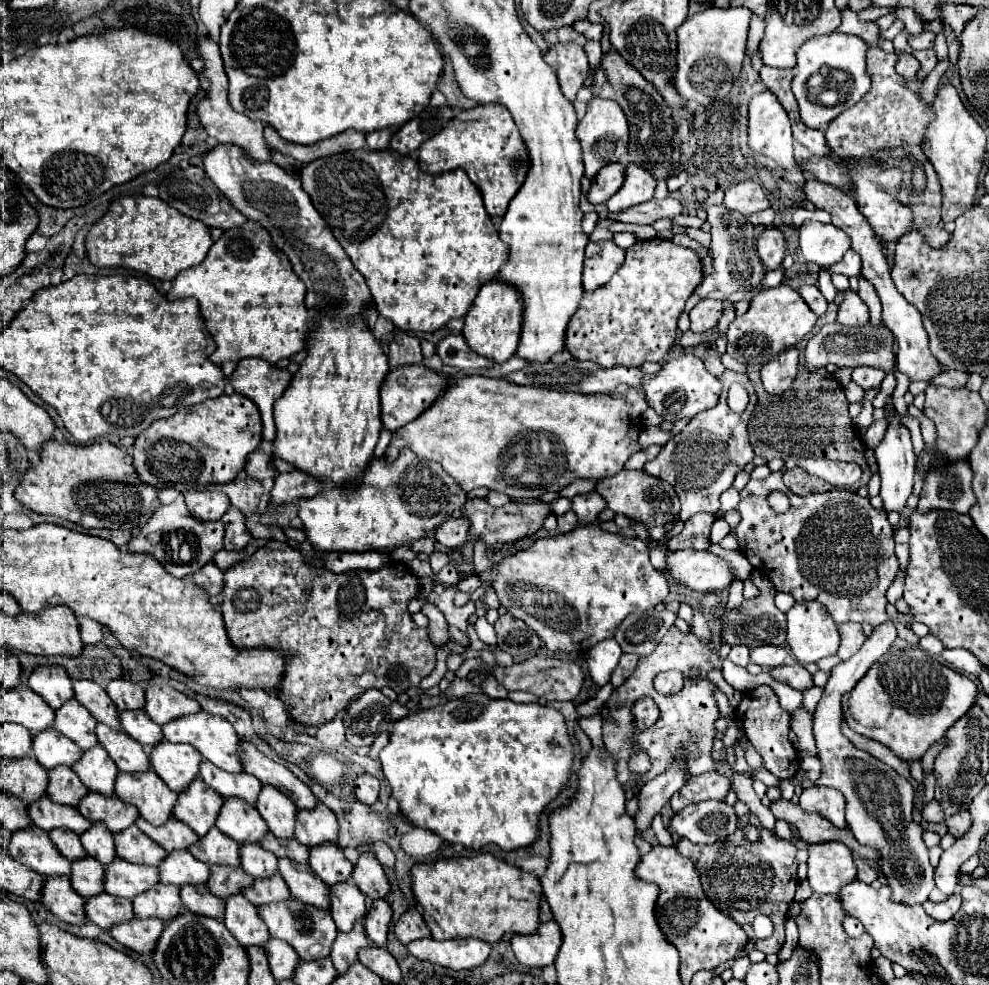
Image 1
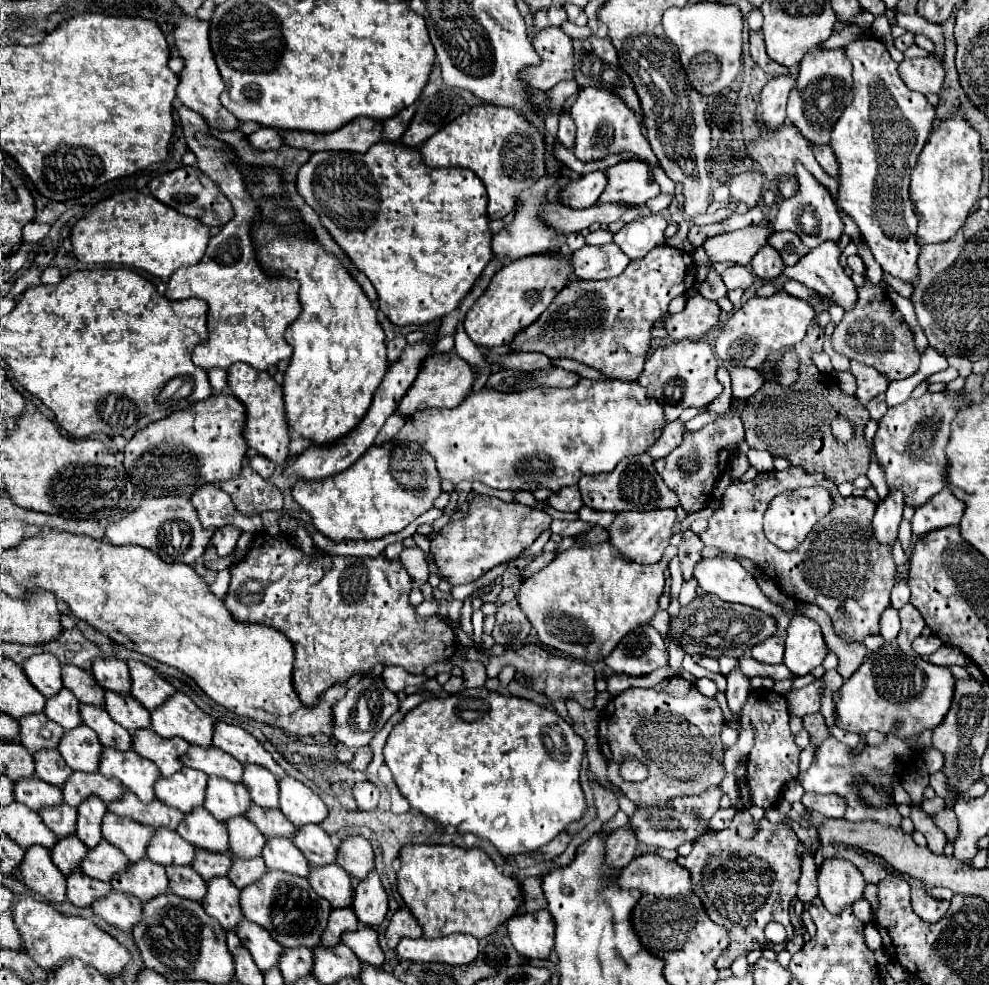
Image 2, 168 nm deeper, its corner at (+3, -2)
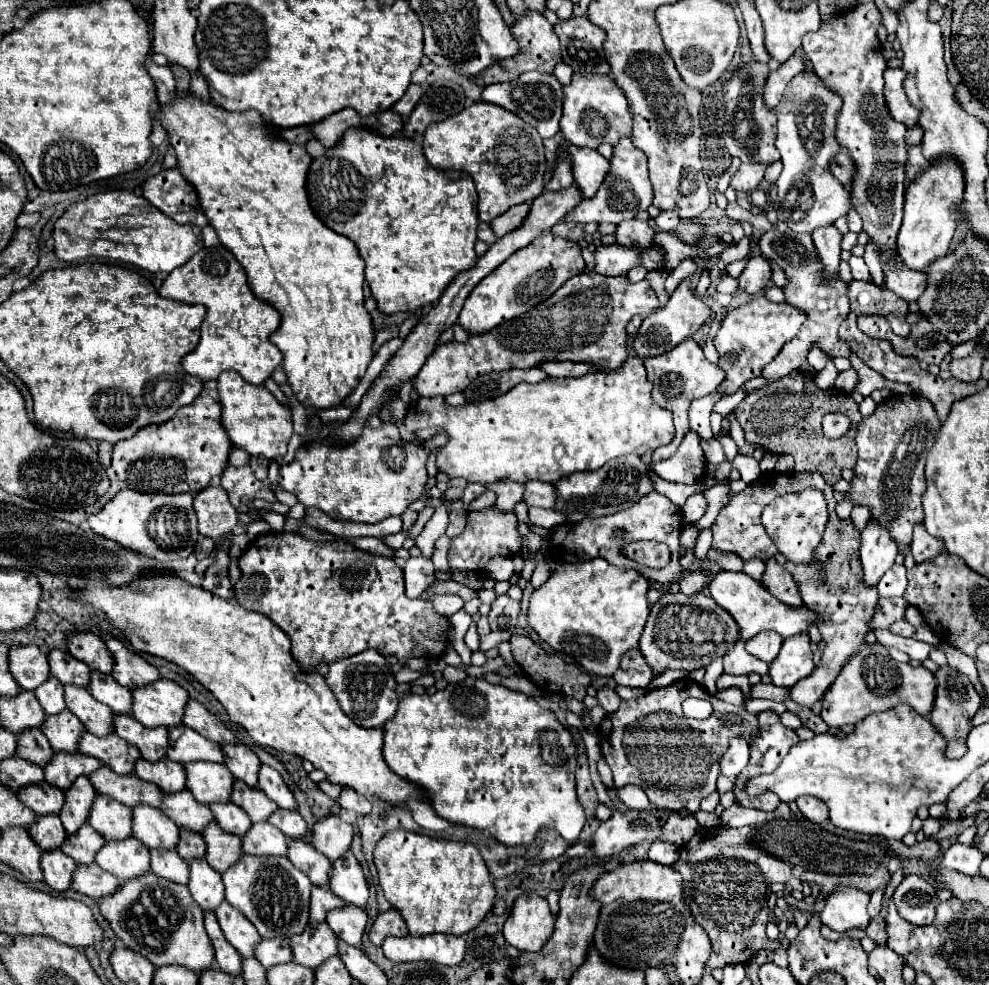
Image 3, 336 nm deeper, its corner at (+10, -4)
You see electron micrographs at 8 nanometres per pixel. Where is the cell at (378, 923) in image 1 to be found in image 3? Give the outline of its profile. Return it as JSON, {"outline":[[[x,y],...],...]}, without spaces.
{"outline":[[[347,853],[343,859],[333,863],[329,889],[337,897],[341,897],[347,905],[365,909],[369,899],[369,885],[367,885],[363,867],[359,865],[353,853]]]}

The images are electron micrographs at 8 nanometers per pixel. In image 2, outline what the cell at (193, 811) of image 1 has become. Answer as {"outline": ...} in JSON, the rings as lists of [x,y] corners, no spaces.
{"outline":[[[182,767],[178,773],[170,777],[158,777],[158,785],[154,787],[156,799],[164,801],[170,807],[178,807],[182,813],[190,813],[194,807],[204,803],[204,793],[206,793],[206,773],[198,773],[190,767]]]}

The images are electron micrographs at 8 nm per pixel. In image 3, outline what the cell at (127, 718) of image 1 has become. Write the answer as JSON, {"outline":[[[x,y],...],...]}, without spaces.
{"outline":[[[91,671],[91,683],[89,691],[91,695],[99,701],[109,705],[117,715],[131,715],[131,705],[133,705],[133,695],[129,689],[119,687],[111,675],[99,675]]]}

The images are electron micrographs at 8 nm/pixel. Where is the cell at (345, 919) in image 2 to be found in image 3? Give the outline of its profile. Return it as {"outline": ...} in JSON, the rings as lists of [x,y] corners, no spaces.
{"outline":[[[313,887],[311,891],[311,927],[319,927],[325,923],[325,917],[331,909],[341,909],[343,899],[339,899],[333,891],[323,887]]]}

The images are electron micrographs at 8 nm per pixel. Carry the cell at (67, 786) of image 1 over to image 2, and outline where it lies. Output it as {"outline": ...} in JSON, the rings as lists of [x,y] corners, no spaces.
{"outline":[[[42,749],[34,753],[34,763],[36,763],[36,775],[42,781],[58,787],[62,787],[72,773],[66,761],[62,761],[62,755],[58,753],[58,749]]]}

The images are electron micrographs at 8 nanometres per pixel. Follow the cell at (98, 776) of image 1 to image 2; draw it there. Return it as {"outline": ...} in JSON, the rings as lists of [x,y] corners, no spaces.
{"outline":[[[80,725],[78,729],[66,731],[62,735],[62,741],[58,743],[58,751],[70,769],[86,773],[98,771],[102,745],[94,729],[90,729],[88,725]]]}

